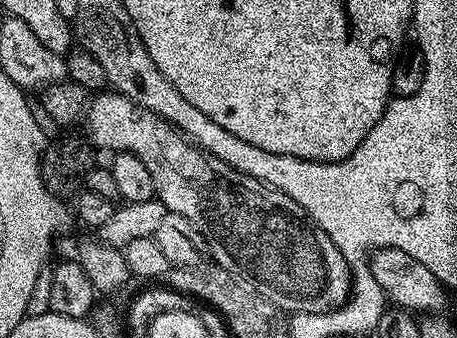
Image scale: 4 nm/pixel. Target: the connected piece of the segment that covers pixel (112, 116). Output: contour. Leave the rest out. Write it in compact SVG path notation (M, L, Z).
M104 90L98 93L90 101L85 124L91 127L89 140L96 149L108 148L111 154L137 154L137 158L141 158L149 169L157 198L167 207L167 211L181 214L181 218L189 218L189 222L201 230L207 239L210 259L235 276L247 279L284 313L330 312L332 308L342 306L350 296L351 265L341 250L337 250L329 234L318 228L304 213L303 205L293 202L289 194L221 162L221 158L203 151L163 117L153 114L153 110L145 110L121 92Z

